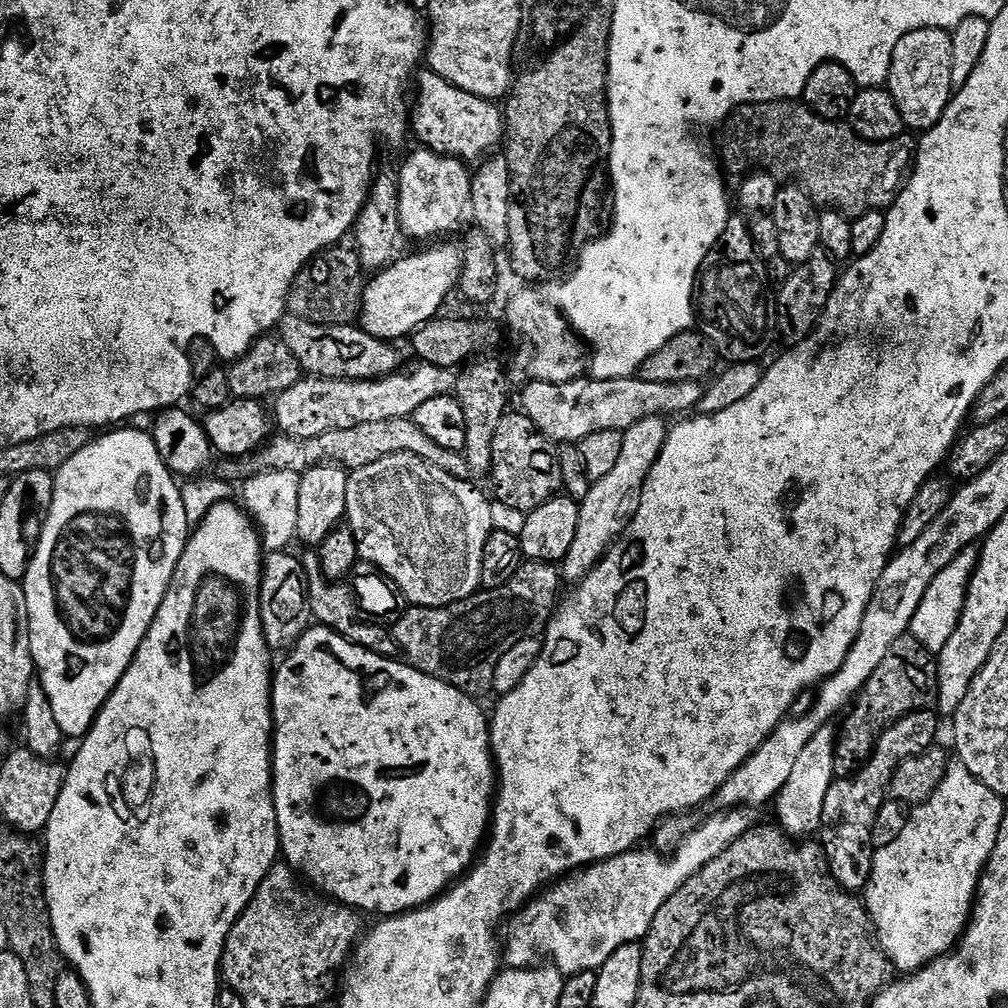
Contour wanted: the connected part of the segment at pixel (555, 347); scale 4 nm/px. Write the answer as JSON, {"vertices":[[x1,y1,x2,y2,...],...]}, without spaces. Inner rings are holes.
{"vertices":[[522,290,511,298,506,308,506,320,512,342,512,368,508,373,513,383,544,381,568,384,583,377,585,359,583,362,577,346,567,337,570,334,569,325,551,301,546,302,534,290]]}

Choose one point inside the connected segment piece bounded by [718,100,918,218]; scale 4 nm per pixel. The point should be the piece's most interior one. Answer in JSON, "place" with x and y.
{"place":[842,172]}

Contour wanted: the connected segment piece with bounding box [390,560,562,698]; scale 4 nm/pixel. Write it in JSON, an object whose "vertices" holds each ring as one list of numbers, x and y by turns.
{"vertices":[[528,560,521,564,510,582,489,592,481,590,470,598,441,608,405,607,400,620,391,625,390,631,402,656,404,652,403,659,412,667,462,690,467,696,481,698,493,691,494,670,498,670,498,662,502,662,510,649,518,642,539,637,548,627,562,599,560,584,562,576,555,563]]}

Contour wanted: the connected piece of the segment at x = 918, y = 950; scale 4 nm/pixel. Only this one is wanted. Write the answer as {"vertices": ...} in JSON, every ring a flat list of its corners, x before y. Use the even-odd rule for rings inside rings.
{"vertices":[[959,762,949,763,941,784,924,804,912,808,906,830,890,846,875,849,872,858,872,877,862,893,872,925,880,935,880,944,895,971,911,974,925,968,939,956,946,956,959,945,964,930,972,919,976,892,980,889,980,875,988,864,990,854,998,842,998,830,1006,815,1005,801,990,786,984,786]]}

